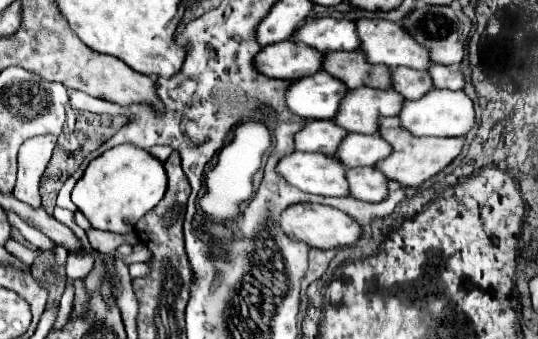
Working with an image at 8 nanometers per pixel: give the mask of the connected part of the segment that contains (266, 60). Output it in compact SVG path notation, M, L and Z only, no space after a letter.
M276 42L270 46L264 46L252 60L256 72L262 72L270 78L282 78L282 80L298 80L304 76L310 76L320 70L322 54L318 54L314 48L306 48L304 44L296 42Z

